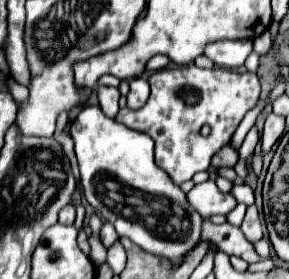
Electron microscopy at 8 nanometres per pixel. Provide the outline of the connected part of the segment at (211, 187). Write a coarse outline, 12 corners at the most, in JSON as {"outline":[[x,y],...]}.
{"outline":[[213,178],[197,184],[187,200],[205,218],[237,206]]}

